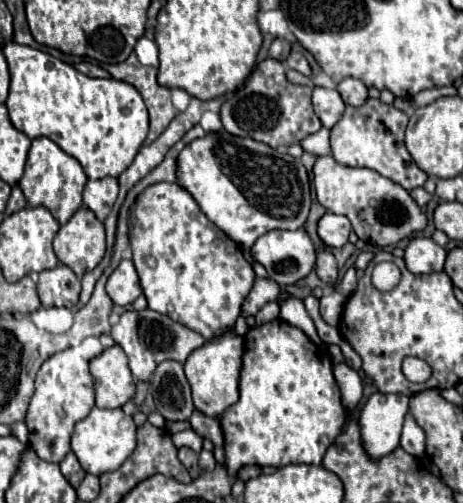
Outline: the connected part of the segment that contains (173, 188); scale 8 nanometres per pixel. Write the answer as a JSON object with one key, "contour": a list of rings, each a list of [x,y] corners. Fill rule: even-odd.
{"contour":[[[155,183],[137,197],[129,211],[129,221],[133,263],[139,273],[143,295],[147,297],[149,307],[189,327],[205,339],[215,337],[219,329],[233,329],[241,305],[255,281],[255,273],[245,261],[239,245],[205,217],[195,199],[179,183]],[[149,257],[155,261],[155,267],[147,265]]]}

